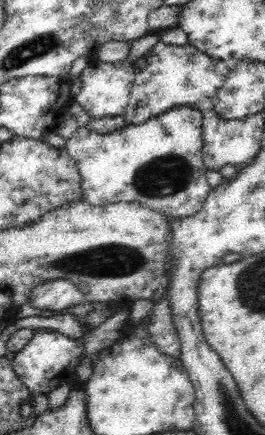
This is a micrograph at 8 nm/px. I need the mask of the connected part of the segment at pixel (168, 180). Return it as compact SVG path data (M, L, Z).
M177 106L145 120L142 124L126 125L114 132L99 133L87 126L67 138L65 148L78 161L83 200L93 207L105 204L137 202L167 217L192 216L204 204L211 191L203 163L203 116L189 106Z

